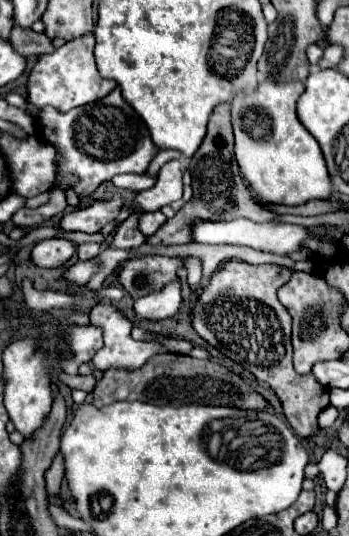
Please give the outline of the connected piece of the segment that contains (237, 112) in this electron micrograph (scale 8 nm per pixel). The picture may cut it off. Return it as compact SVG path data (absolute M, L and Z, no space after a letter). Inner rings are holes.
M263 80L257 92L237 94L231 102L235 158L249 186L257 192L259 200L263 202L301 206L309 200L327 200L333 194L333 184L325 166L323 152L317 140L313 140L313 136L303 128L303 124L297 120L297 114L295 114L295 104L301 94L303 94L303 84L273 84L273 80Z

